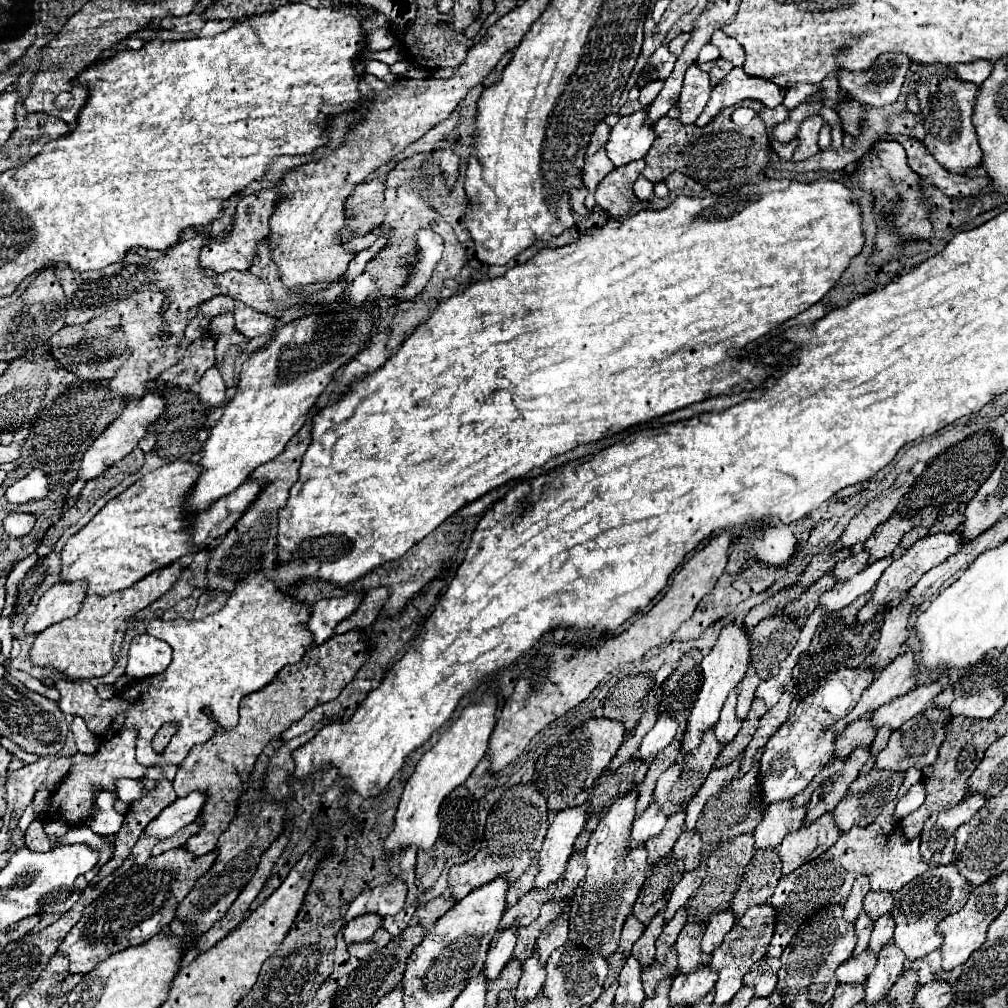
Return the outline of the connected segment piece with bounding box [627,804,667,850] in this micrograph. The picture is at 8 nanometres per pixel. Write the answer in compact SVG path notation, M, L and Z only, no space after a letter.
M651 804L641 816L635 818L633 828L631 828L631 838L629 838L627 850L633 850L633 846L645 844L649 838L657 836L663 830L665 822L667 822L667 816L659 810L657 804Z

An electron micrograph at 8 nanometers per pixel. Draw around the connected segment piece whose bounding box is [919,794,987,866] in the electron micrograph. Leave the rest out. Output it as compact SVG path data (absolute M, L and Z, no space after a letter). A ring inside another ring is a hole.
M973 794L967 796L963 802L953 806L951 810L933 814L921 832L921 858L929 866L941 866L951 864L953 850L955 850L955 830L965 824L983 804L985 796Z

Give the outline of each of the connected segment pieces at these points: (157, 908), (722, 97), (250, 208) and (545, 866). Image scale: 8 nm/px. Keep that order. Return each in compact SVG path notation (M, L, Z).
M175 848L149 858L143 866L133 866L125 874L115 876L105 892L89 906L85 906L81 920L71 928L71 932L57 948L59 956L69 958L69 972L87 974L111 954L121 952L129 946L139 946L165 930L171 924L181 898L189 894L197 878L211 868L215 858L215 850L205 856L193 858L187 850Z
M733 68L713 90L711 98L697 118L697 126L707 126L725 106L735 106L741 100L761 100L767 108L775 108L783 102L785 90L777 84L761 78L747 76L743 68Z
M259 190L249 196L243 196L241 202L237 204L237 210L233 214L231 222L231 232L209 238L207 244L201 248L199 254L199 264L203 270L213 270L213 272L227 272L227 270L247 270L253 262L253 254L259 242L263 242L269 236L269 216L273 212L273 206L277 202L277 192L275 190Z
M579 806L561 810L553 816L543 848L537 856L539 874L533 884L535 890L549 890L549 888L555 890L555 884L565 872L567 860L573 852L573 842L577 834L583 830L583 824L585 824L585 812Z

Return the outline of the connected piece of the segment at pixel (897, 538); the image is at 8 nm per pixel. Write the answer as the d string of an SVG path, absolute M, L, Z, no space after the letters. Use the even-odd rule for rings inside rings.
M893 513L893 516L887 522L877 526L865 542L865 550L869 552L869 564L873 560L877 562L877 560L889 556L899 546L905 532L909 532L909 530L902 524L896 513Z

